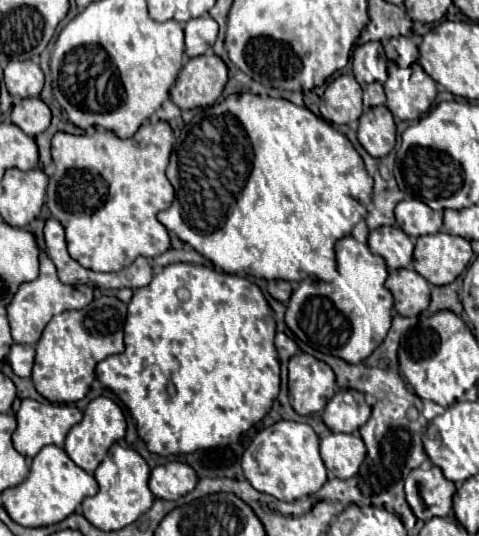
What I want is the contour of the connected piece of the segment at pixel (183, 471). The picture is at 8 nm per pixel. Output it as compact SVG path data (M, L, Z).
M165 463L151 471L149 489L159 499L179 499L181 495L193 491L197 485L197 473L185 463Z

